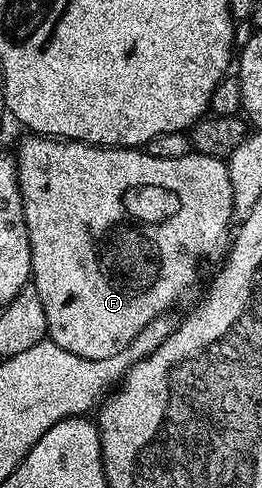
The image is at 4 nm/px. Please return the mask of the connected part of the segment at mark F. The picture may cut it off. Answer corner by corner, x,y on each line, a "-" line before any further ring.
49,135
25,136
27,139
16,150
18,160
18,184
20,197
24,201
24,221
28,225
28,241
32,249
32,286
43,302
47,317
46,334
60,349
76,353
85,359
103,359
119,355
134,342
157,315
167,314
170,306
198,279
198,270
209,259
221,260
228,251
228,240
232,235
230,218
236,215
232,201
232,181
228,177
226,163
216,157
191,153
184,157
152,157
137,147
93,147
90,143
77,143
74,139
51,139

